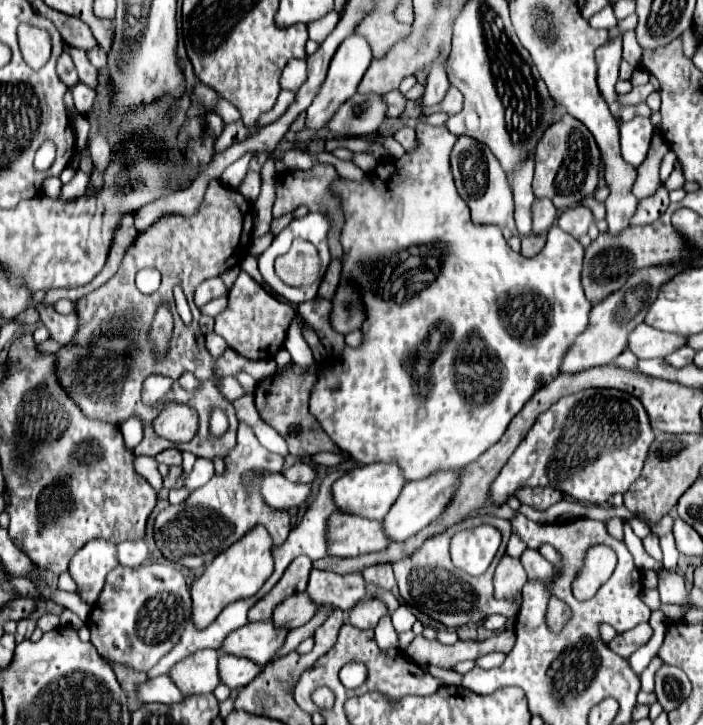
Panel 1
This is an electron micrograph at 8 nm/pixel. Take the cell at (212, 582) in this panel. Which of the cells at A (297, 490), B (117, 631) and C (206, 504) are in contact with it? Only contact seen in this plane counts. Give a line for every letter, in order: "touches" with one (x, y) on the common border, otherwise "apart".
A: apart
B: touches (191, 600)
C: touches (240, 540)

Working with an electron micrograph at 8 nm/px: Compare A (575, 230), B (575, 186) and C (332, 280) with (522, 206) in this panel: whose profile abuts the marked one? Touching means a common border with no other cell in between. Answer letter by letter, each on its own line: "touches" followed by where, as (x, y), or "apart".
A: apart
B: touches (532, 178)
C: apart

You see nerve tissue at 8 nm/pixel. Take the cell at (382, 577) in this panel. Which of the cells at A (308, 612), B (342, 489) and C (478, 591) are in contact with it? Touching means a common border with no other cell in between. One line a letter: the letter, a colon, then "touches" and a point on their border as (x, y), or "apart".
A: apart
B: apart
C: touches (393, 571)

